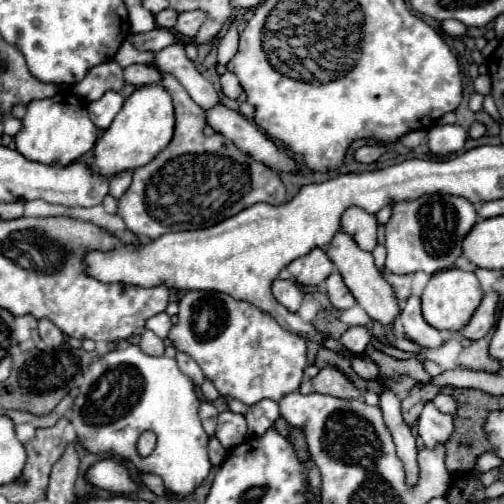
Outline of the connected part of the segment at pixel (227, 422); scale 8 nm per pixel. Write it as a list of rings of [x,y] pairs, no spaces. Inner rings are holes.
[[[224,411],[218,417],[218,427],[216,427],[216,439],[224,445],[224,449],[232,449],[240,445],[248,437],[246,433],[246,419],[240,413]]]

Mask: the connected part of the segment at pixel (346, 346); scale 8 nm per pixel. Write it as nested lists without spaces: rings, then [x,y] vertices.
[[[350,327],[342,337],[340,337],[340,345],[344,351],[348,351],[350,355],[360,355],[366,345],[370,343],[370,331],[366,327]]]

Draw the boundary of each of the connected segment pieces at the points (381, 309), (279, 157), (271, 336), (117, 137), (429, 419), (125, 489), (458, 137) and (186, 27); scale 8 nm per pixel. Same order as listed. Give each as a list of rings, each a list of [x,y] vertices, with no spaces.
[[[338,231],[338,233],[334,235],[334,239],[332,239],[332,243],[330,243],[328,257],[330,257],[330,261],[336,265],[336,269],[338,269],[338,273],[342,275],[346,287],[348,287],[350,293],[354,295],[356,303],[370,315],[370,319],[372,319],[372,321],[378,321],[380,325],[392,325],[394,319],[400,315],[400,305],[398,305],[398,299],[396,299],[396,295],[394,295],[392,285],[390,285],[390,283],[382,277],[382,273],[376,269],[372,253],[362,251],[350,235]]]
[[[218,103],[204,111],[204,117],[216,133],[230,139],[238,149],[248,153],[252,159],[276,171],[296,171],[294,161],[286,157],[268,135],[264,135],[252,121],[242,117],[238,111],[232,111]]]
[[[188,291],[178,305],[178,321],[168,339],[172,339],[178,351],[184,351],[198,361],[204,375],[216,385],[220,395],[238,399],[244,405],[254,405],[262,399],[272,399],[278,403],[284,395],[294,393],[300,387],[306,367],[306,341],[300,335],[282,329],[272,315],[246,301],[238,301],[216,291]]]
[[[146,85],[136,89],[126,101],[122,111],[116,115],[112,125],[96,141],[92,171],[104,177],[120,175],[120,171],[134,171],[150,163],[174,135],[174,107],[172,97],[162,85]]]
[[[426,401],[418,419],[418,433],[424,441],[424,447],[444,445],[452,437],[452,431],[454,431],[452,415],[440,413],[432,401]]]
[[[104,459],[96,465],[92,465],[86,473],[86,479],[106,491],[112,493],[130,493],[136,491],[136,483],[130,477],[130,473],[126,471],[126,467],[116,461],[116,459]]]
[[[442,125],[442,127],[432,127],[428,131],[428,147],[434,155],[446,157],[456,151],[460,151],[466,143],[468,133],[460,125]]]
[[[188,11],[188,13],[180,13],[180,17],[178,17],[178,21],[176,21],[176,25],[174,25],[174,33],[178,35],[178,37],[184,37],[184,39],[192,39],[196,33],[198,33],[198,29],[200,29],[200,25],[202,25],[202,21],[204,21],[204,13],[202,11]]]

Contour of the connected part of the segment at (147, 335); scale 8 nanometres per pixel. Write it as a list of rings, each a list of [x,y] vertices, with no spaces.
[[[144,331],[140,339],[140,349],[148,355],[164,355],[164,341],[152,331]]]

